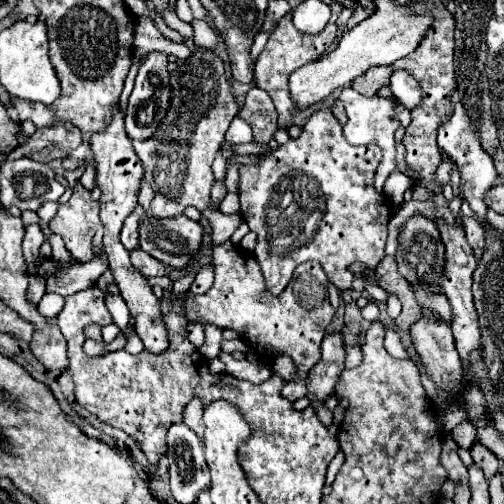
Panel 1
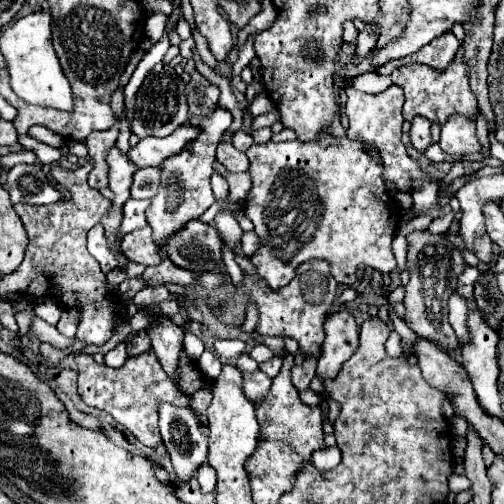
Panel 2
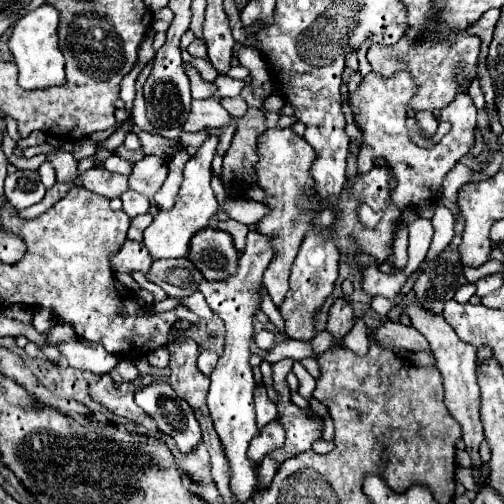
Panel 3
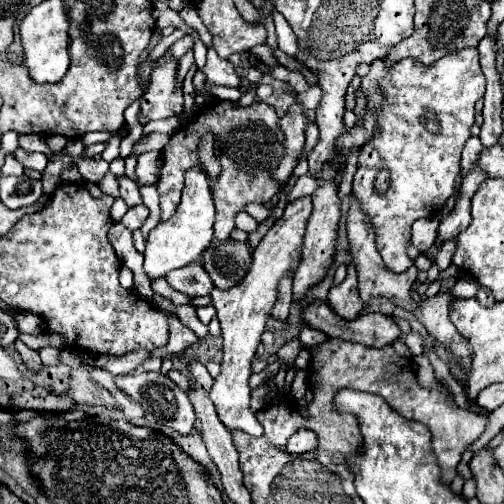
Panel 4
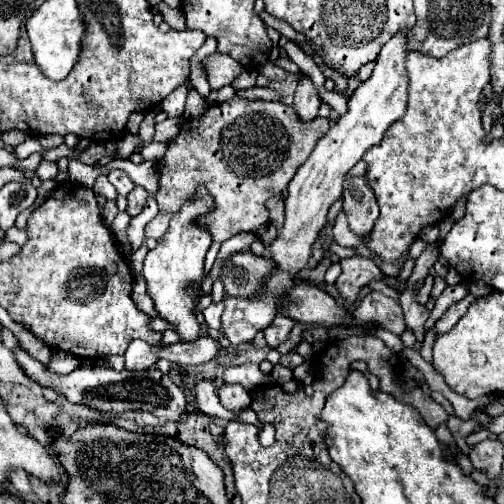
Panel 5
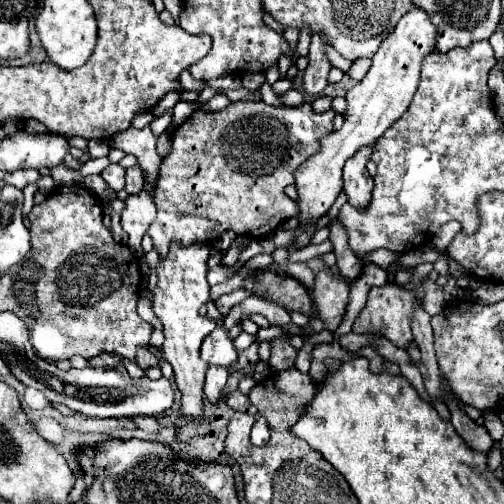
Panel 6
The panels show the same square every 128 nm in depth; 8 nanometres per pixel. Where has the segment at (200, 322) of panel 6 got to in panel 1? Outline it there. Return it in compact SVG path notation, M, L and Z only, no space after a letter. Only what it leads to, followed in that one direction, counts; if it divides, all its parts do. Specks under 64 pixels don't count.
M194 56L194 58L184 60L180 64L180 68L174 72L174 84L176 86L174 86L172 106L170 106L164 122L156 130L154 138L150 138L146 142L134 142L136 154L140 156L140 160L144 164L144 170L146 170L144 178L156 194L152 204L150 204L150 214L158 220L164 220L164 218L184 214L184 210L188 206L196 206L204 214L204 218L208 220L212 242L222 244L238 228L238 224L242 222L242 216L220 216L220 212L214 212L210 208L210 190L212 190L212 184L214 184L214 174L212 174L210 166L212 166L212 160L214 160L218 148L224 142L224 134L226 134L230 122L238 114L238 104L232 96L232 90L230 90L230 84L228 84L222 62L212 62L212 58L196 58Z

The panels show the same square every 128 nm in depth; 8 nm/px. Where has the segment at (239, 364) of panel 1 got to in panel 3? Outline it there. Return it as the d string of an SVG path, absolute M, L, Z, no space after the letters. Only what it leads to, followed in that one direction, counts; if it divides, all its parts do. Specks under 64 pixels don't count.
M259 366L253 368L253 375L256 382L256 388L254 390L256 423L258 428L262 429L262 426L277 418L278 413L276 405L267 396L266 385L263 382Z

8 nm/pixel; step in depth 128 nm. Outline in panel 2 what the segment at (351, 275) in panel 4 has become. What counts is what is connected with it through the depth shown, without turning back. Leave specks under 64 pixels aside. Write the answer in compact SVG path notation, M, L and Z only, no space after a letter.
M340 310L324 322L326 340L322 344L322 356L318 360L316 374L322 378L334 378L340 366L358 348L358 326L348 310Z

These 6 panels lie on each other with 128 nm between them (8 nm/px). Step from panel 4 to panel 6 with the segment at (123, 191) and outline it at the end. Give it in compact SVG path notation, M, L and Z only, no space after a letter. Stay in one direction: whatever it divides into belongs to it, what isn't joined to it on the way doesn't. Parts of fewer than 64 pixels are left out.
M110 164L108 168L102 170L100 176L110 184L110 188L114 188L118 192L124 188L124 174L126 174L126 170L120 164Z

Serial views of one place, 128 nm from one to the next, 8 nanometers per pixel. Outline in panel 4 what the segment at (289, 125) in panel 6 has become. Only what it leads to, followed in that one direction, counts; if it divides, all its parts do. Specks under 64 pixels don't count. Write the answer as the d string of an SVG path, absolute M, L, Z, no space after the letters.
M220 100L206 106L194 118L180 124L180 128L172 134L170 142L164 146L164 166L160 172L158 196L160 196L160 222L168 220L176 204L180 202L180 192L184 188L184 172L188 168L200 168L198 144L206 132L212 132L220 142L220 156L216 158L222 166L222 172L212 182L212 194L216 200L216 226L214 240L224 242L230 232L236 228L234 218L240 210L244 210L252 202L268 202L274 194L280 192L280 184L272 178L284 156L284 134L278 126L276 110L266 102L254 102L250 106L238 106L230 100Z

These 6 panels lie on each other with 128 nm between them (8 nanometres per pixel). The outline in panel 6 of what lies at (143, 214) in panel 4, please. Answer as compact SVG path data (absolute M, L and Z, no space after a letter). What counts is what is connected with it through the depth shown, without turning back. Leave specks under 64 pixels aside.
M132 166L126 170L126 192L128 194L138 194L144 188L144 174L140 172L140 166Z

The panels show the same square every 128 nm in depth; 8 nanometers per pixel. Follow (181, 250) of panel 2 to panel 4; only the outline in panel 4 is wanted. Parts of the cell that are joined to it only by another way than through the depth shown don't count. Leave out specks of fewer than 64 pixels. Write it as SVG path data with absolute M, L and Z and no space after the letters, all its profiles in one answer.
M226 240L218 246L210 246L204 252L202 262L214 286L220 290L228 290L244 280L248 264L252 262L252 250L244 242Z

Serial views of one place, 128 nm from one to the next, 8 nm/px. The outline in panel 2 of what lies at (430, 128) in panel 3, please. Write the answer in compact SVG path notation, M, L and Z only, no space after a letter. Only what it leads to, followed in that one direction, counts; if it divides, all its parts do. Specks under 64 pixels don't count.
M414 116L410 128L410 142L416 150L424 152L430 144L432 144L432 136L430 136L430 120L424 116Z

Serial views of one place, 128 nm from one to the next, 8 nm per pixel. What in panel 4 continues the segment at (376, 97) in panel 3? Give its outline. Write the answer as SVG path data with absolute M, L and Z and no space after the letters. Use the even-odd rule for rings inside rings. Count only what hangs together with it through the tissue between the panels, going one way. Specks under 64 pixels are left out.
M464 48L430 66L412 58L398 60L380 86L388 96L388 104L378 114L378 132L374 140L360 150L352 192L364 204L364 212L372 218L376 246L386 268L404 272L414 264L408 256L412 224L418 218L438 214L438 208L454 194L456 178L460 174L460 154L472 136L474 102L484 96L486 80L480 72L476 48ZM422 118L432 122L436 118L440 132L428 132ZM380 170L390 172L390 186L386 192L374 190L374 180Z

